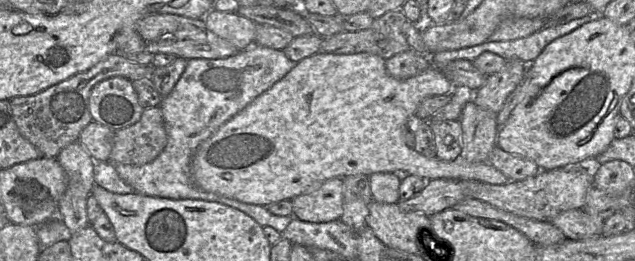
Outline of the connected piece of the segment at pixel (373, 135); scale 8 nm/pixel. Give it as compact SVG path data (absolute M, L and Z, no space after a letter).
M318 52L310 57L297 62L281 80L276 82L271 88L263 92L247 105L238 114L223 124L210 138L202 142L194 153L191 172L197 186L201 189L213 192L237 201L255 205L267 206L271 203L284 199L293 198L310 192L312 189L332 178L344 178L351 175L364 174L370 176L378 172L390 172L397 174L410 174L423 179L453 179L453 180L477 180L489 184L502 185L510 180L498 169L488 162L469 162L461 155L452 161L444 161L437 157L428 158L419 154L415 149L410 148L404 139L406 124L408 119L415 114L420 102L434 95L448 94L453 88L449 78L438 68L431 65L421 74L407 78L396 79L390 76L386 70L386 60L379 55L366 52L355 54L334 54Z

